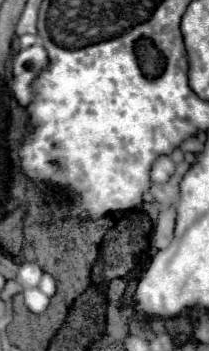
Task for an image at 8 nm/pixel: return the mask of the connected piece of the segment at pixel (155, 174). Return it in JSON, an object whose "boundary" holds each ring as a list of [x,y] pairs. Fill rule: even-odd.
{"boundary":[[[161,155],[161,157],[157,157],[157,161],[151,167],[151,181],[153,183],[165,183],[173,171],[175,171],[175,163],[171,161],[171,157]]]}

